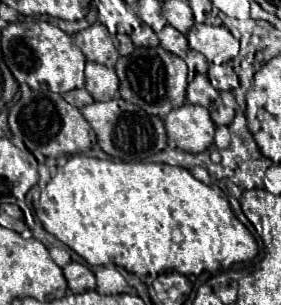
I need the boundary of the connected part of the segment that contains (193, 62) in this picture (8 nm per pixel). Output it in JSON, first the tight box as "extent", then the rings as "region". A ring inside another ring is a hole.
{"extent":[184,50,208,82],"region":[[[189,50],[184,61],[188,67],[188,82],[191,82],[196,74],[206,74],[208,70],[207,59],[196,52],[195,50]]]}

